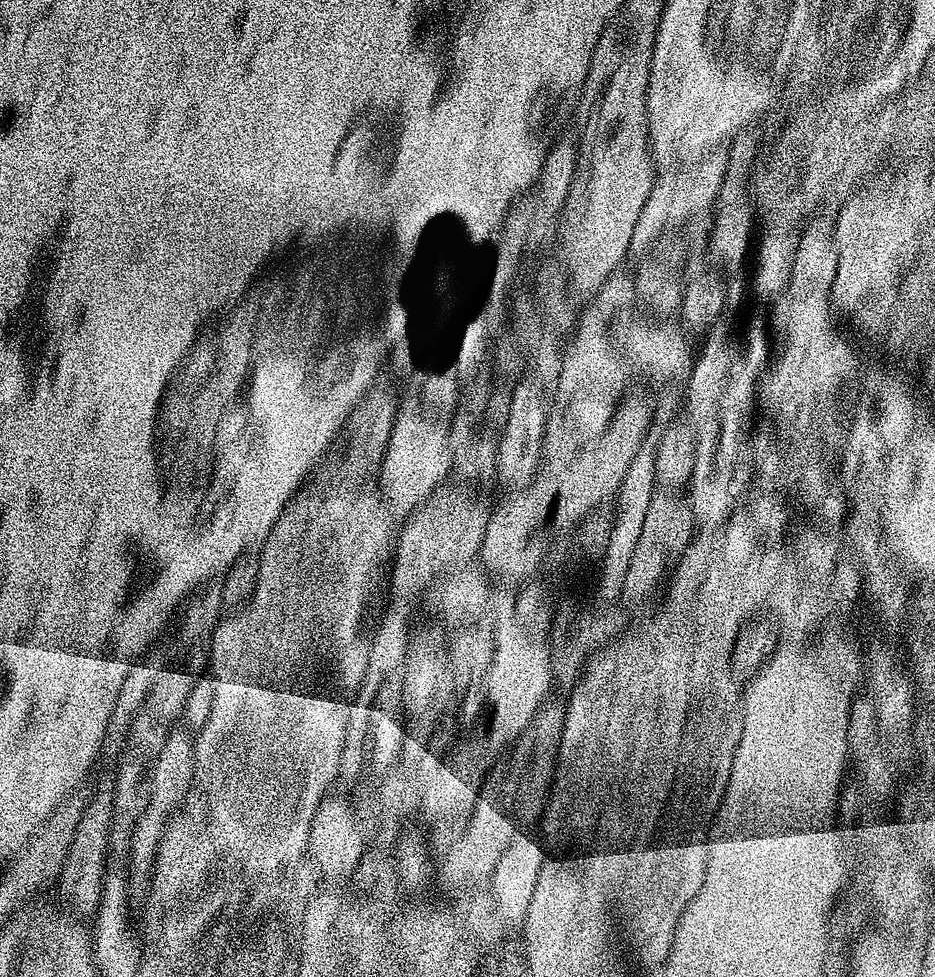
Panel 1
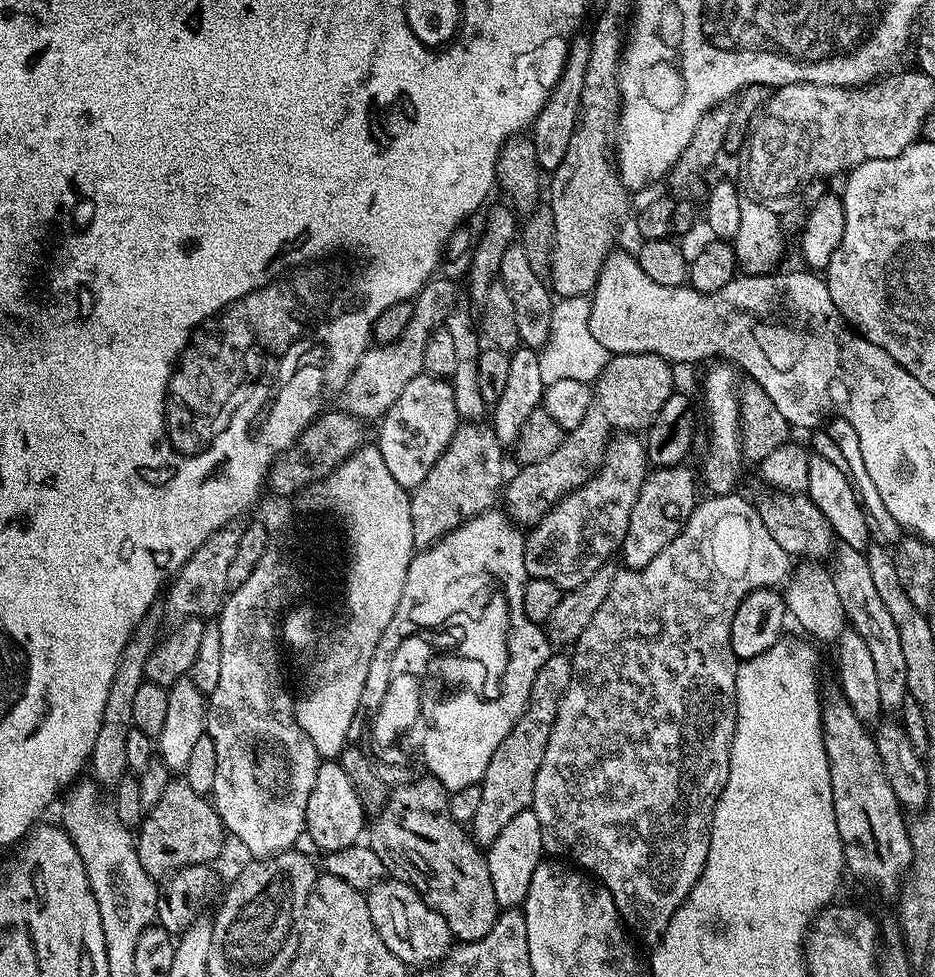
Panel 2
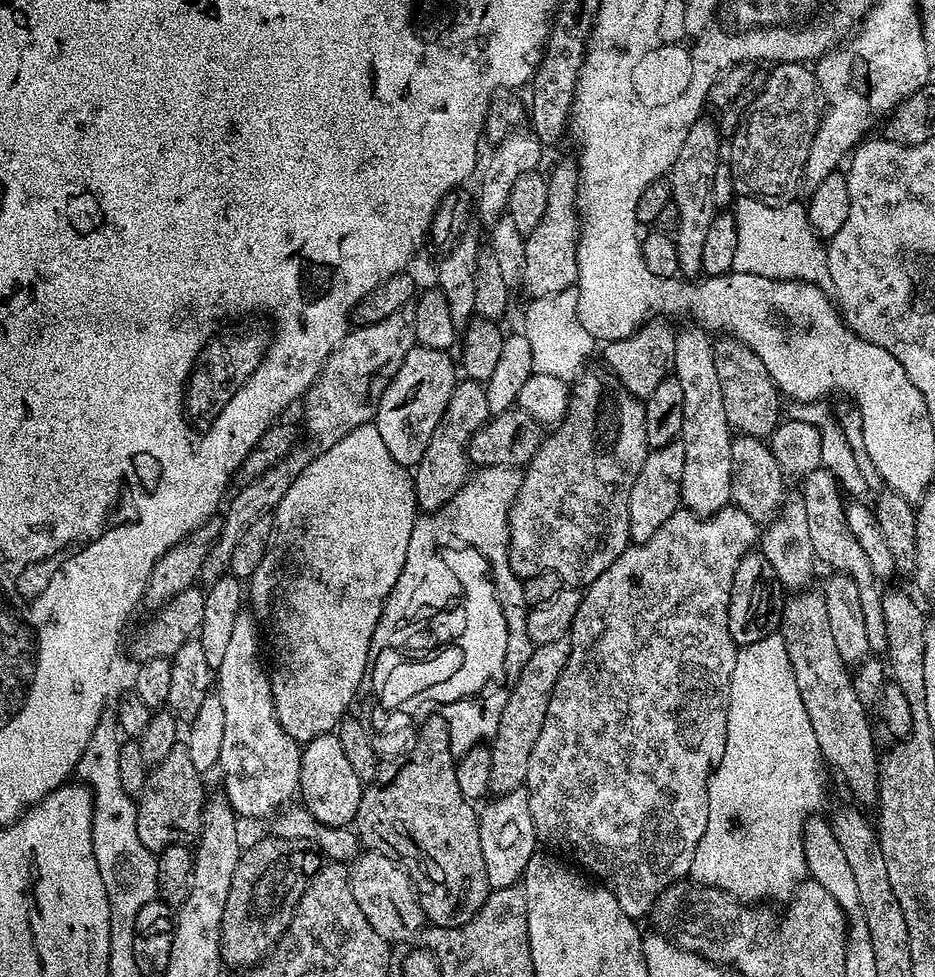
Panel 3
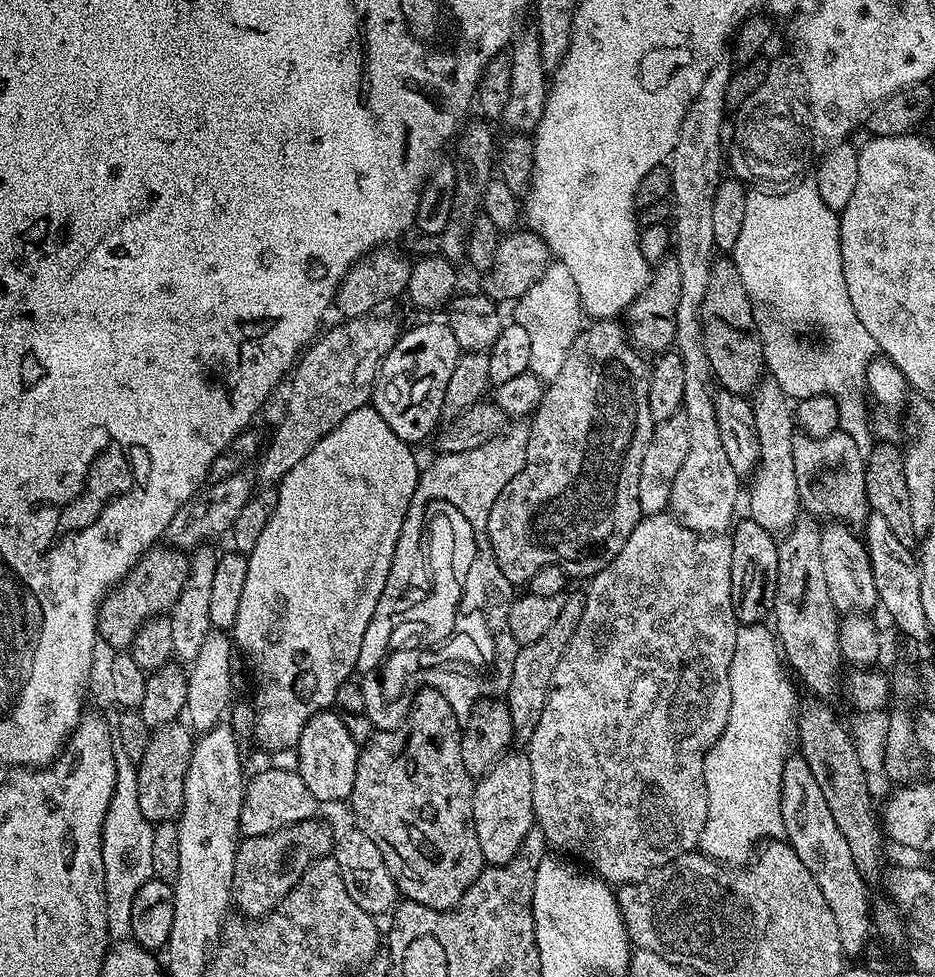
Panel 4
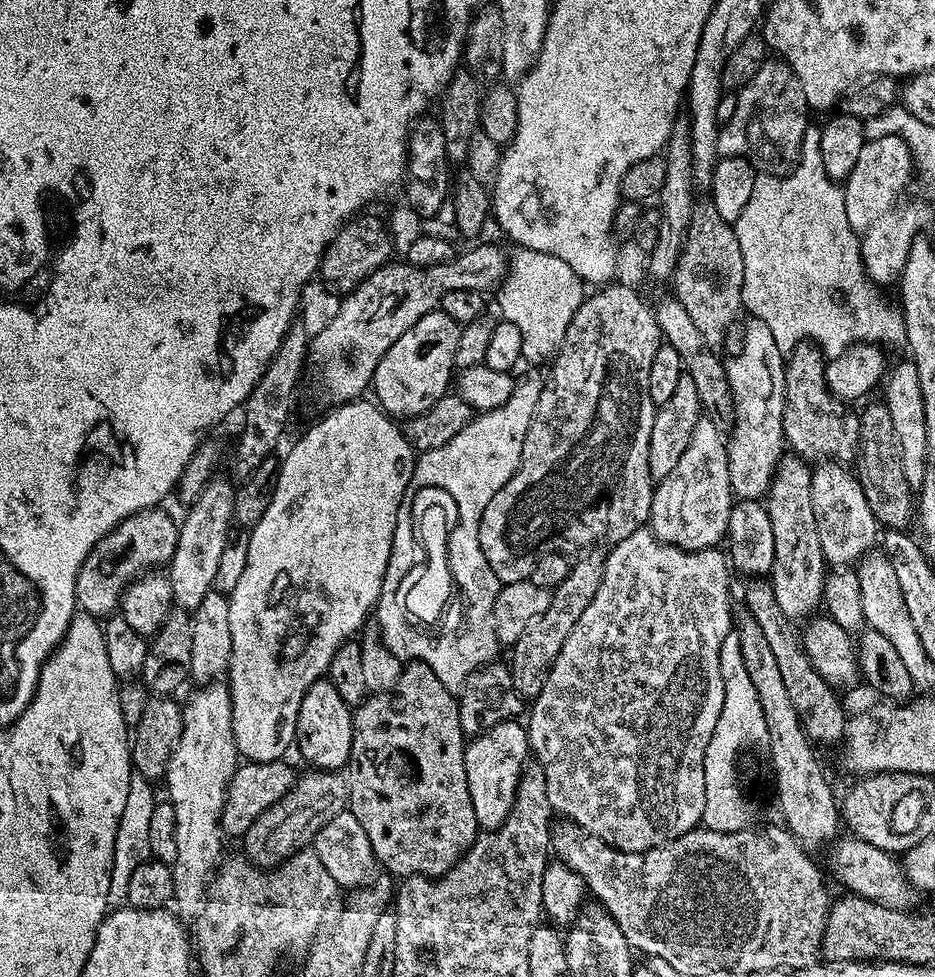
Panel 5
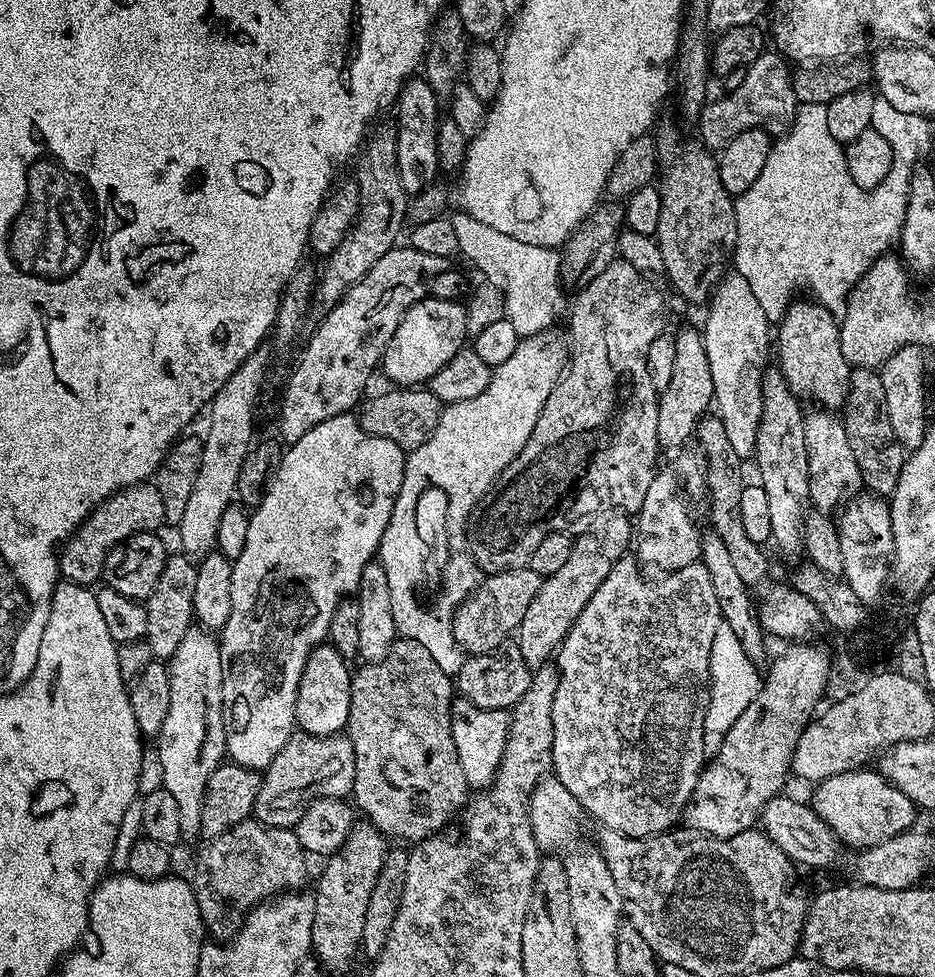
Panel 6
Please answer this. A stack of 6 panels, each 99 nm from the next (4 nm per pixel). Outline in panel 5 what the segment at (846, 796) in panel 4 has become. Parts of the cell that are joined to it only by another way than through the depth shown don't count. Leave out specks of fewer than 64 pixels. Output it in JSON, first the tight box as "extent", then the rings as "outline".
{"extent":[744,578,846,745],"outline":[[[764,578],[749,579],[744,588],[744,600],[749,612],[758,626],[762,626],[762,634],[766,634],[766,642],[774,654],[774,662],[778,662],[778,670],[782,673],[782,682],[790,693],[790,702],[794,702],[796,713],[804,732],[813,745],[836,744],[845,739],[846,713],[841,704],[837,689],[829,685],[819,676],[818,671],[811,665],[810,658],[804,652],[804,645],[798,635],[798,628],[793,621],[778,606],[778,598],[774,598],[771,583]]]}

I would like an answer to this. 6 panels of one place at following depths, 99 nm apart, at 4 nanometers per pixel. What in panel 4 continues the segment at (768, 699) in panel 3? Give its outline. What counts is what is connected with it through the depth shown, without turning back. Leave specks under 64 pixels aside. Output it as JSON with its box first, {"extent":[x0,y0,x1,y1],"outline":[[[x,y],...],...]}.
{"extent":[698,626,790,866],"outline":[[[760,626],[755,629],[755,632],[757,631],[756,644],[744,644],[744,642],[740,642],[736,645],[734,662],[730,662],[730,718],[726,718],[726,726],[722,730],[718,742],[714,742],[714,746],[706,754],[706,762],[704,763],[708,805],[706,806],[706,826],[700,835],[698,848],[699,851],[703,852],[704,855],[709,856],[712,860],[718,860],[720,863],[729,866],[740,866],[745,862],[751,861],[754,853],[757,851],[756,843],[758,843],[759,840],[768,842],[773,838],[784,836],[784,823],[782,822],[782,770],[784,769],[785,760],[787,760],[790,755],[790,749],[788,749],[788,732],[784,729],[783,720],[784,711],[788,708],[788,688],[784,685],[783,674],[780,673],[780,664],[782,668],[781,649],[778,647],[773,633],[769,631],[769,629],[768,633],[764,628],[766,627]]]}

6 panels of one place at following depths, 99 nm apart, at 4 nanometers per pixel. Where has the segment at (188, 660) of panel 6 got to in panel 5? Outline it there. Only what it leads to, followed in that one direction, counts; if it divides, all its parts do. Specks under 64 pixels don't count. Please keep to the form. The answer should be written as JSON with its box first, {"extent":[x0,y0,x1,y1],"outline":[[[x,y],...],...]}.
{"extent":[166,679,238,918],"outline":[[[223,679],[201,683],[182,704],[182,732],[170,754],[166,781],[167,803],[174,806],[178,858],[170,865],[174,878],[172,900],[181,917],[195,918],[204,905],[208,881],[221,859],[220,815],[227,788],[238,767],[232,729],[232,699]]]}

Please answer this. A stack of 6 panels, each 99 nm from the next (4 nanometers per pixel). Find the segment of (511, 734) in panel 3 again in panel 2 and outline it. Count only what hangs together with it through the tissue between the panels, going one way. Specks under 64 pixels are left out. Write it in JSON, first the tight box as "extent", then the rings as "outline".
{"extent":[470,654,572,846],"outline":[[[553,654],[538,670],[534,686],[530,686],[530,698],[524,707],[518,722],[502,738],[502,746],[494,750],[494,758],[486,766],[484,779],[480,781],[482,799],[470,825],[470,835],[477,845],[487,846],[502,834],[502,826],[514,818],[514,814],[527,812],[532,807],[534,778],[538,778],[538,766],[542,766],[542,757],[546,755],[546,742],[550,742],[550,730],[558,714],[558,706],[570,686],[572,662],[567,655]]]}

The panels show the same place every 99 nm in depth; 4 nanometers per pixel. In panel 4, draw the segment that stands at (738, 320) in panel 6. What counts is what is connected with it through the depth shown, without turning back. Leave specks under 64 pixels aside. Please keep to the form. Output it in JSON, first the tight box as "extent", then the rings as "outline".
{"extent":[747,378,802,534],"outline":[[[771,378],[761,379],[751,401],[754,426],[758,434],[760,464],[751,477],[752,489],[747,489],[747,515],[763,529],[773,534],[783,534],[796,523],[802,512],[798,494],[798,478],[794,478],[794,446],[792,439],[798,435],[794,408],[788,395]]]}

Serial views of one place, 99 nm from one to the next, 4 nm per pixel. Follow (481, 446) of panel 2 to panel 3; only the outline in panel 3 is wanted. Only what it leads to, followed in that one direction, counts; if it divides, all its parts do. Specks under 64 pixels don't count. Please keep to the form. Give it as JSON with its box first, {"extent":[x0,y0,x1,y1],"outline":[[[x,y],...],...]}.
{"extent":[414,379,489,513],"outline":[[[457,379],[454,390],[450,394],[450,402],[446,402],[446,410],[434,434],[430,434],[430,443],[427,444],[422,458],[414,466],[416,503],[425,513],[435,512],[437,508],[450,502],[454,494],[458,494],[460,487],[467,482],[470,475],[468,443],[474,433],[487,424],[489,419],[484,384],[478,380]]]}

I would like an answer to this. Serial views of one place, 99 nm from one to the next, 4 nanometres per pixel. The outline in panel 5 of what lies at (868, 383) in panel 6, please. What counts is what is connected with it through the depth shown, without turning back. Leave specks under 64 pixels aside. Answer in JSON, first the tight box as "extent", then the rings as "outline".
{"extent":[854,402,914,530],"outline":[[[882,402],[870,404],[861,413],[859,426],[859,450],[854,461],[854,470],[879,525],[890,530],[904,530],[914,516],[914,494],[903,473],[901,447],[898,446],[891,425],[889,408]]]}

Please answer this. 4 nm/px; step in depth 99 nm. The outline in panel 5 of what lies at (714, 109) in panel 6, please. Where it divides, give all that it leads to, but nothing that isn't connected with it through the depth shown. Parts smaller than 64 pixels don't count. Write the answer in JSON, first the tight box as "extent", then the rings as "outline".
{"extent":[717,58,810,174],"outline":[[[769,58],[764,61],[762,70],[758,70],[758,74],[754,74],[748,85],[739,89],[735,96],[732,117],[720,124],[717,157],[743,156],[772,174],[784,174],[795,168],[804,135],[810,127],[810,109],[798,74],[794,74],[784,60]]]}

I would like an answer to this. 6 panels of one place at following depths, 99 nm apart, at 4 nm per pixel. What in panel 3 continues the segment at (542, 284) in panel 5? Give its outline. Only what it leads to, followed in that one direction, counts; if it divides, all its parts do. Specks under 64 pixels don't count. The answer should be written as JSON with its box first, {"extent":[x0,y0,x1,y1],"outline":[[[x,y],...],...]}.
{"extent":[522,287,594,382],"outline":[[[575,287],[553,296],[538,296],[527,302],[529,304],[524,312],[522,335],[530,342],[533,372],[550,374],[569,382],[575,381],[581,369],[589,363],[588,355],[594,347],[590,330],[585,330],[582,322],[578,322],[578,294]]]}

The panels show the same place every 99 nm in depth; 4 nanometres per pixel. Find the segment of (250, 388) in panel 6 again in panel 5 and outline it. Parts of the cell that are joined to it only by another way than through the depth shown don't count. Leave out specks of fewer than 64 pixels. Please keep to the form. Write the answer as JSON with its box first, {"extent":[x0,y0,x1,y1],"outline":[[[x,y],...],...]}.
{"extent":[168,478,235,611],"outline":[[[221,478],[209,480],[189,512],[179,523],[178,546],[168,563],[173,603],[183,611],[196,609],[202,598],[213,589],[217,578],[219,556],[230,535],[233,523],[235,487]]]}

